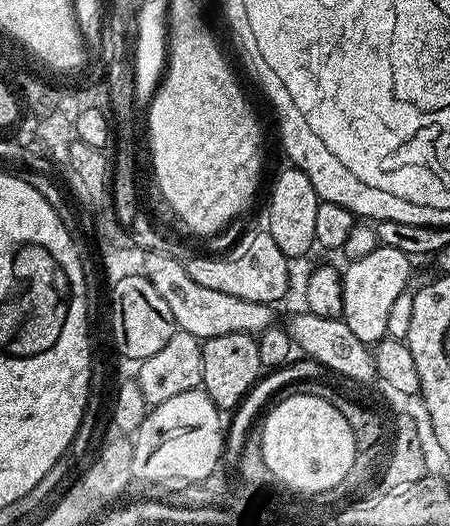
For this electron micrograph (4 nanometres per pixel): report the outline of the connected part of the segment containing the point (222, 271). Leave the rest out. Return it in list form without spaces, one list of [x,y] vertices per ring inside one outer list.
[[[261,228],[254,234],[245,234],[222,258],[193,258],[185,262],[187,276],[203,284],[203,288],[215,288],[215,292],[227,292],[227,296],[239,296],[239,300],[255,300],[277,304],[289,290],[290,259],[279,252],[279,244]]]

